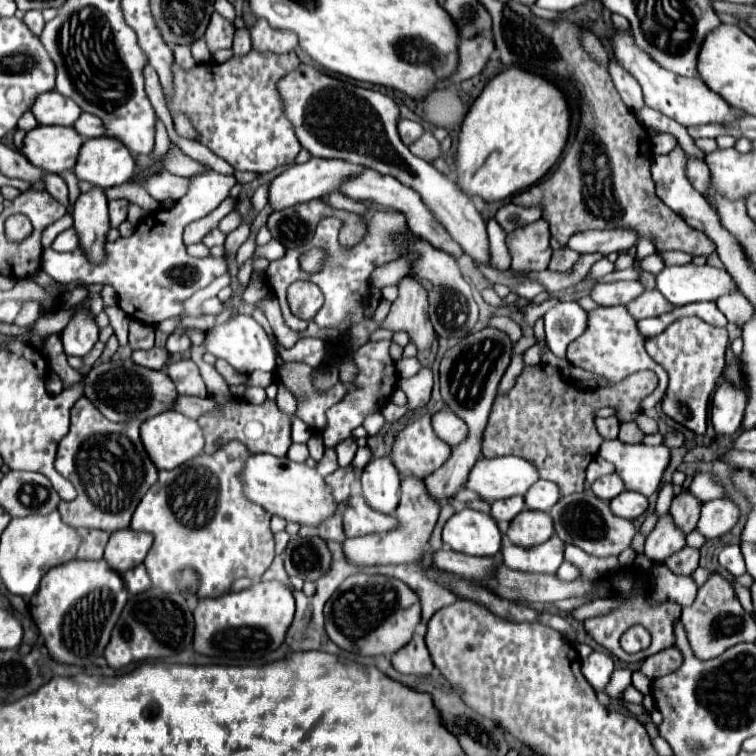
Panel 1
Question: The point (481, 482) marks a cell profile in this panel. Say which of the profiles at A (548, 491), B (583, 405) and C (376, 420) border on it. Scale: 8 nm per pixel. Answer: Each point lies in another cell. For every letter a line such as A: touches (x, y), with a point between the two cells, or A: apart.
A: touches (530, 486)
B: touches (518, 457)
C: apart

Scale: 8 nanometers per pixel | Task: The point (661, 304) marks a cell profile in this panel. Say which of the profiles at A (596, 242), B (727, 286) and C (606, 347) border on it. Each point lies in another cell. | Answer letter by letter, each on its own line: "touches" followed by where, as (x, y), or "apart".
A: apart
B: touches (665, 297)
C: touches (631, 313)

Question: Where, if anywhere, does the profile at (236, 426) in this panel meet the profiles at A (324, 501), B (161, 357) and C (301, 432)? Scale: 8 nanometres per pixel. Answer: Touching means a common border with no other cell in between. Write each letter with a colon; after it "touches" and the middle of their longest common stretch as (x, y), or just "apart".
A: touches (270, 453)
B: apart
C: touches (291, 429)

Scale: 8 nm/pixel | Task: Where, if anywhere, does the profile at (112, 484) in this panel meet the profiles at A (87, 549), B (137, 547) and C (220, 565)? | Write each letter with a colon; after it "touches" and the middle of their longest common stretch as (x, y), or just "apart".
A: touches (93, 528)
B: touches (119, 529)
C: touches (142, 496)

